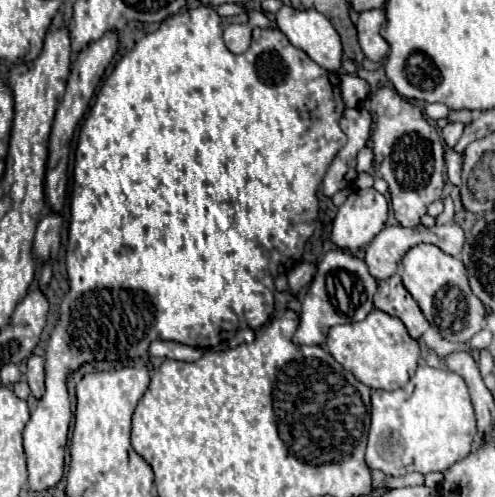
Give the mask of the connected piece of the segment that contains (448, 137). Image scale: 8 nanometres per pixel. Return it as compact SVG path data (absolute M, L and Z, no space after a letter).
M454 122L454 124L448 124L444 130L442 130L442 138L448 146L454 146L458 142L458 138L462 136L464 132L464 124L462 122Z

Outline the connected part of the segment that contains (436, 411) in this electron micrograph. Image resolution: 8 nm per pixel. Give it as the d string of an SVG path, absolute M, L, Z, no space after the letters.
M420 366L404 388L398 388L394 392L374 390L370 418L372 418L372 424L368 432L366 464L370 470L382 470L384 474L390 474L390 476L402 476L408 472L420 472L420 474L444 472L454 462L470 454L472 440L476 434L476 416L474 416L466 382L456 372L440 370L432 366Z

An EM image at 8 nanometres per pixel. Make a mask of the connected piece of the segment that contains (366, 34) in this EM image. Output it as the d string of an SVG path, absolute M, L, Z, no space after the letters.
M366 10L360 14L356 30L360 46L368 60L382 62L388 56L388 42L380 36L380 26L384 22L382 10Z

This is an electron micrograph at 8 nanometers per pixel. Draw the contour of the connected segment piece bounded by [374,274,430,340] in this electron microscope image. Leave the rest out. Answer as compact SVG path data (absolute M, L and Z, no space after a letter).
M394 274L388 280L378 282L378 292L374 296L374 308L382 310L394 318L400 318L404 326L408 328L408 334L418 340L424 330L430 326L424 318L422 310L410 296L410 292L402 286L402 280L398 274Z

